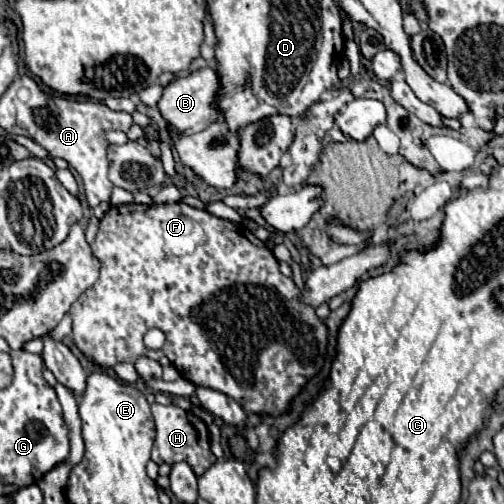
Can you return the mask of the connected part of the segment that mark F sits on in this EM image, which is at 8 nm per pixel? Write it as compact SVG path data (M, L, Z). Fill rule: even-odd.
M133 202L133 204L123 204L123 206L111 206L105 212L105 216L101 218L101 224L99 224L97 238L91 244L91 250L93 250L93 256L101 262L99 280L91 288L87 288L87 292L83 292L83 296L79 296L79 300L71 306L69 314L73 318L73 340L75 340L75 344L93 362L97 362L101 366L115 366L117 362L135 362L139 356L147 356L154 360L167 356L171 360L171 364L187 380L195 382L197 386L207 386L207 388L213 388L213 390L219 390L219 392L231 396L235 402L239 402L245 408L245 412L273 414L273 416L285 412L291 398L295 394L299 394L301 386L321 370L323 354L325 354L325 346L327 346L327 328L325 328L325 324L315 316L315 310L311 306L301 304L299 288L293 284L291 278L287 278L279 272L279 264L277 264L277 258L273 256L273 252L261 240L257 240L247 226L215 218L213 214L209 214L205 210L191 208L183 202L177 202L177 204L149 204L149 206ZM151 328L159 328L167 336L165 346L159 351L149 350L143 344L143 336Z

